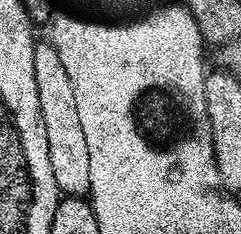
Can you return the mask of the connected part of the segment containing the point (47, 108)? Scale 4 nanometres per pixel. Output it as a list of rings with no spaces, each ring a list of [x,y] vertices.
[[[37,42],[34,81],[38,85],[38,105],[42,105],[42,121],[46,125],[46,145],[50,149],[50,170],[54,173],[54,181],[65,196],[87,196],[90,189],[90,152],[82,134],[70,76],[58,58],[58,49],[54,49],[51,42]]]

